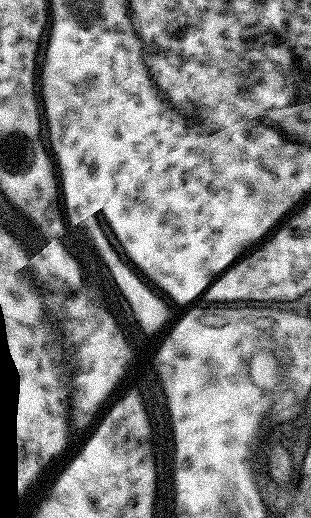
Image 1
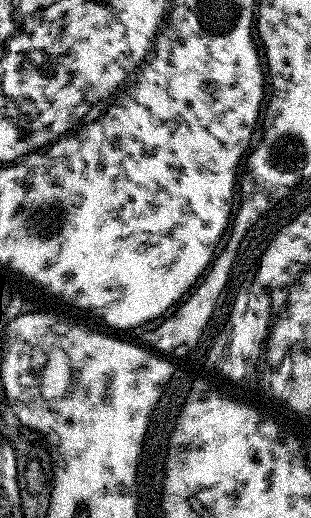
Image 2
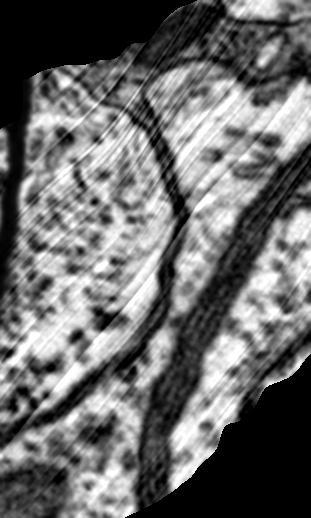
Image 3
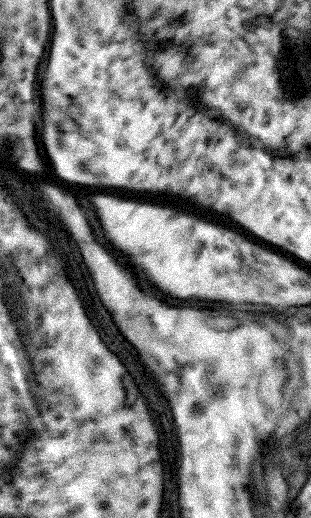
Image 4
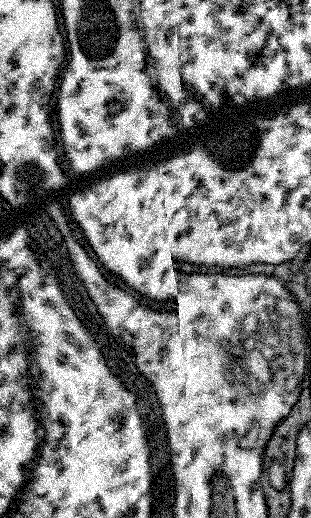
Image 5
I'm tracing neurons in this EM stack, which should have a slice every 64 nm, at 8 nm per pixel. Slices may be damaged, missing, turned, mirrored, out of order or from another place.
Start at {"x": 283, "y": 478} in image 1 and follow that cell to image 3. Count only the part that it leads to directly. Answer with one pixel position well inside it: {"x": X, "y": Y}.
{"x": 266, "y": 53}

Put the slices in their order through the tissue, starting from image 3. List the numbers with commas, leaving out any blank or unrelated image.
3, 4, 1, 2, 5

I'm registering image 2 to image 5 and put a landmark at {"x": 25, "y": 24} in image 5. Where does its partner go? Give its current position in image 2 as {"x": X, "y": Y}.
{"x": 297, "y": 0}

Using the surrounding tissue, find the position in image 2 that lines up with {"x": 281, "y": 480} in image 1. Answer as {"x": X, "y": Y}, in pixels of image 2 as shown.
{"x": 36, "y": 485}

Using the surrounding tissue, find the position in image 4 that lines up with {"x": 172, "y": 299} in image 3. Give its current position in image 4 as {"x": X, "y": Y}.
{"x": 105, "y": 253}

